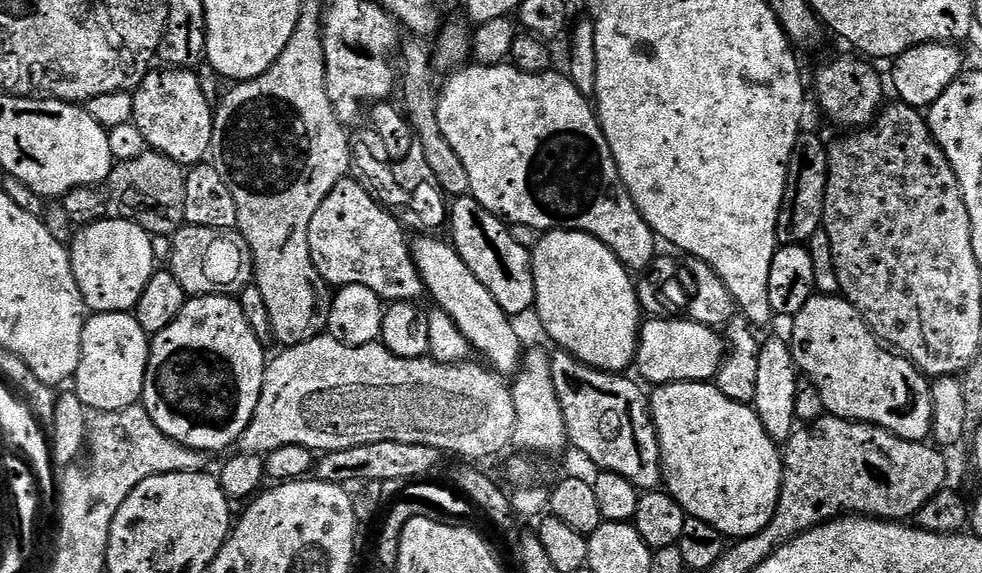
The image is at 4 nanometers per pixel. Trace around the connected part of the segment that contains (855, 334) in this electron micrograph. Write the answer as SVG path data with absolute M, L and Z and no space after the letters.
M843 295L812 296L791 324L790 347L797 369L818 386L818 394L822 394L831 415L874 424L913 442L924 442L932 436L929 377L911 360L885 347Z

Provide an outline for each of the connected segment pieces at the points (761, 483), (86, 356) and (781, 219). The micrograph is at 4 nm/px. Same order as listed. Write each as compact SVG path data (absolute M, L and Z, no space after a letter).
M683 380L677 384L661 384L653 387L651 391L650 407L652 410L652 421L656 427L658 446L660 447L662 484L668 495L675 498L675 500L684 507L685 513L687 513L691 519L701 520L710 526L714 526L725 538L743 538L761 532L770 522L770 518L774 518L774 514L776 513L778 498L782 490L782 482L784 481L784 457L776 441L770 438L770 434L766 434L766 426L762 426L760 415L756 412L755 407L739 404L730 398L726 398L726 394L722 394L715 383L712 382Z
M98 312L89 315L82 330L82 354L74 377L74 390L93 413L137 407L144 398L150 337L138 326L132 312Z
M801 131L788 167L788 185L784 191L784 201L778 214L776 238L781 245L807 245L813 234L821 231L826 206L826 186L828 185L828 149L814 133Z

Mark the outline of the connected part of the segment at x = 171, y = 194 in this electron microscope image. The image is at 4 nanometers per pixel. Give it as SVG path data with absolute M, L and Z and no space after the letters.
M151 150L144 152L136 159L119 161L106 181L111 203L118 208L117 212L123 219L134 221L136 224L142 226L144 230L152 234L153 237L165 238L175 235L179 228L185 225L185 178L186 174L183 167L174 162L170 157L162 155L160 152L153 152Z

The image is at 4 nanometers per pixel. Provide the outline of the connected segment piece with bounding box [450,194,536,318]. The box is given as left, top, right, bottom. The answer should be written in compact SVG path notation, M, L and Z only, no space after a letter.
M472 195L455 197L450 204L450 243L456 253L474 270L474 278L494 294L494 302L502 306L510 318L523 312L531 313L536 307L536 287L532 273L532 253L514 242L511 227L501 217L486 210Z

